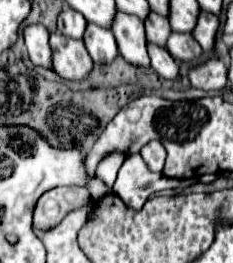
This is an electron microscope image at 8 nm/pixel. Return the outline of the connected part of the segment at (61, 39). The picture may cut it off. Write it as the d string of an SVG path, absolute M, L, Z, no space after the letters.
M51 33L49 45L53 53L53 69L63 79L85 79L89 75L93 61L89 59L89 53L85 51L85 45L79 39L71 39L61 33Z

